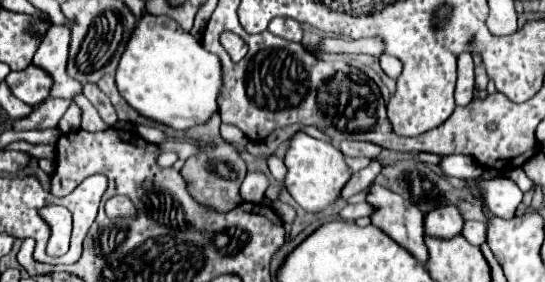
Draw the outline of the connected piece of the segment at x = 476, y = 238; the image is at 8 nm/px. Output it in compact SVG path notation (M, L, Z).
M466 221L462 227L462 235L472 245L482 245L486 241L486 223L482 221Z

